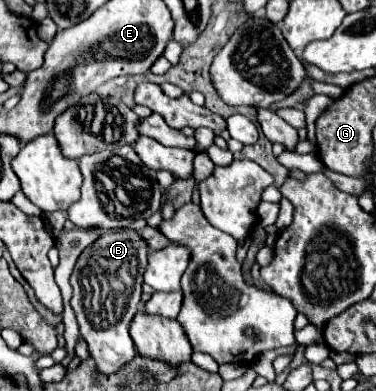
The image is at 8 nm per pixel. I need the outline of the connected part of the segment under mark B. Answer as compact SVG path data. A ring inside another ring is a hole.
M108 229L78 257L72 283L70 305L80 325L80 335L88 343L88 351L96 367L104 375L118 373L136 357L136 347L130 337L130 323L138 313L142 275L148 265L148 243L134 229ZM132 297L132 299L128 299ZM108 301L108 307L104 305Z

